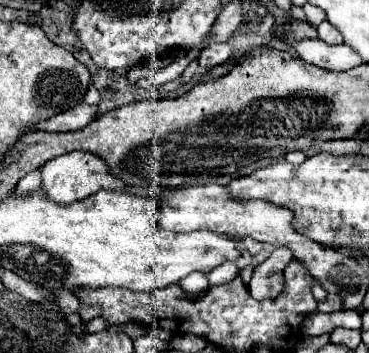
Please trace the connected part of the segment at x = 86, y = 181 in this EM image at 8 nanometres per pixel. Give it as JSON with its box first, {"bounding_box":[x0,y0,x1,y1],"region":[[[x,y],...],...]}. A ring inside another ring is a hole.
{"bounding_box":[42,151,126,203],"region":[[[74,151],[74,153],[66,153],[58,159],[52,159],[50,163],[46,163],[42,167],[42,189],[56,203],[72,203],[72,201],[80,201],[88,195],[94,195],[100,189],[122,193],[122,191],[126,191],[126,185],[120,179],[114,179],[114,175],[110,175],[106,161],[98,159],[96,155],[90,155],[88,151]]]}

